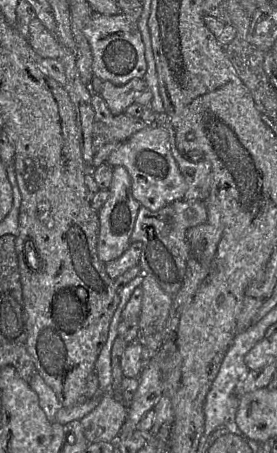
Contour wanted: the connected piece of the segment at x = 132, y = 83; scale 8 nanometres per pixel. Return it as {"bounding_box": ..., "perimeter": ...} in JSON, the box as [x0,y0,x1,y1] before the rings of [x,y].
{"bounding_box":[99,79,148,115],"perimeter":[[[132,79],[121,86],[104,81],[99,95],[104,99],[110,112],[119,115],[125,113],[135,98],[146,90],[148,87],[144,79]]]}

